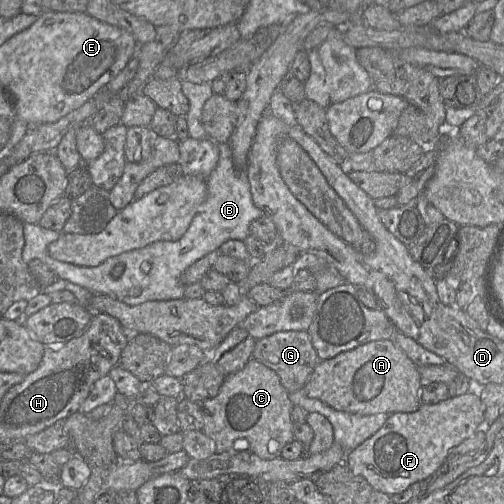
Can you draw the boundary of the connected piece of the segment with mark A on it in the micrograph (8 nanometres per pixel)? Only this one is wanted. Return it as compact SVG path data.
M391 339L371 341L333 358L320 360L307 384L305 393L330 407L357 415L410 413L421 406L422 378L419 368Z

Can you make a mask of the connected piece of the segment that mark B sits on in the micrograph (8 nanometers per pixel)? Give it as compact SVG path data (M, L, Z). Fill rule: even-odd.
M229 143L218 144L218 147L219 160L217 166L206 178L207 197L180 239L157 241L142 248L110 257L98 266L86 267L58 261L48 255L48 245L57 240L61 232L43 228L39 224L23 223L25 239L22 251L23 261L27 265L32 260L38 259L53 270L60 279L77 284L93 294L111 296L130 306L147 301L173 300L184 297L184 289L187 285L181 282L183 272L200 258L212 251L219 250L225 241L229 239L243 241L250 235L249 226L251 222L264 216L263 211L253 203L245 170L238 169L234 164ZM142 262L151 264L148 273L144 273L141 269ZM118 264L123 264L125 270L120 278L114 279L111 272ZM132 287L141 288L138 296L128 295L128 291Z

